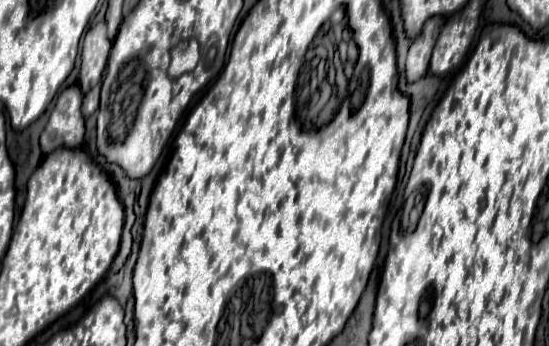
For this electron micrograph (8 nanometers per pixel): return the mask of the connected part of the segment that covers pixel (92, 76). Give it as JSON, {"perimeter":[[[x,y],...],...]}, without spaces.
{"perimeter":[[[94,23],[82,43],[82,65],[80,65],[80,87],[82,93],[86,93],[92,85],[100,85],[102,71],[106,67],[108,51],[110,51],[110,39],[106,37],[106,23]]]}

